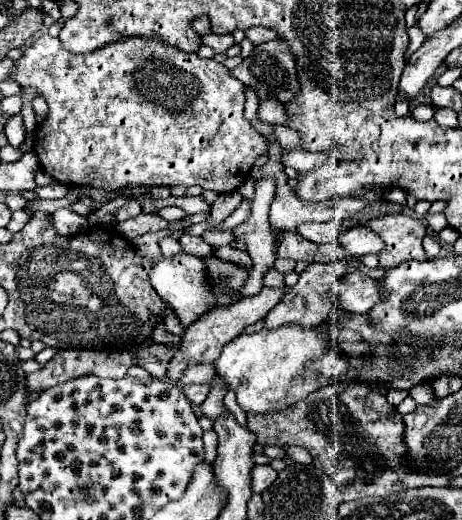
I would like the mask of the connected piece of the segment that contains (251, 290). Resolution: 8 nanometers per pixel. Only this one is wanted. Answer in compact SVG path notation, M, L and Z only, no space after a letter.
M272 178L256 180L256 194L252 198L252 214L244 224L240 224L232 230L234 236L238 236L246 242L246 246L248 246L246 252L252 258L253 264L249 278L240 291L243 297L255 296L260 292L264 286L264 275L273 267L276 260L272 246L270 246L270 254L266 254L266 246L274 238L274 232L268 226L268 210L270 210L274 192L276 192L276 184Z

